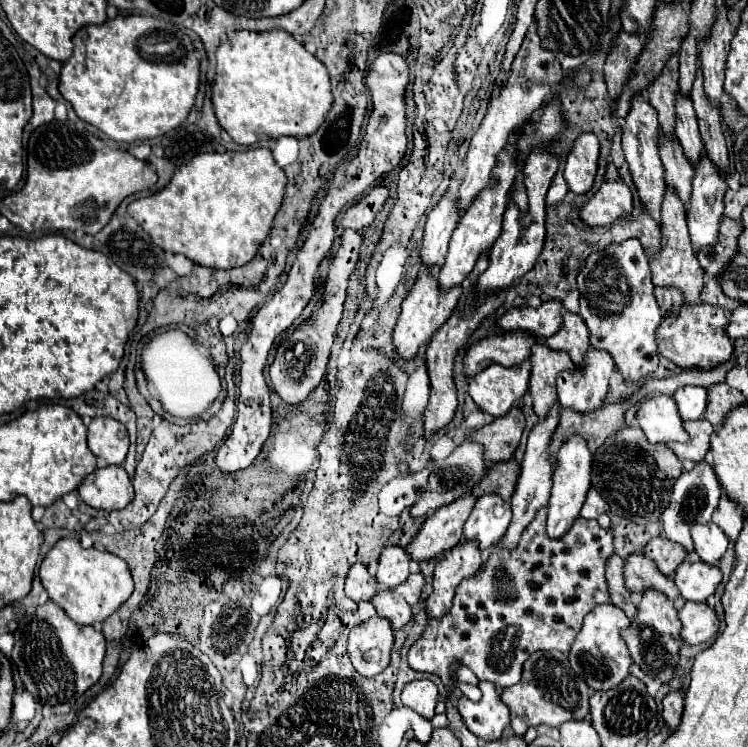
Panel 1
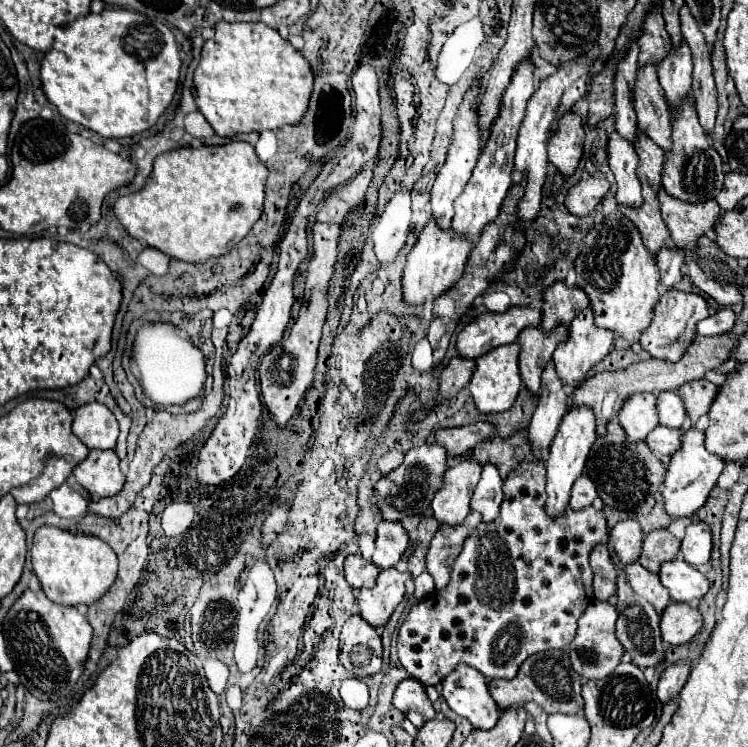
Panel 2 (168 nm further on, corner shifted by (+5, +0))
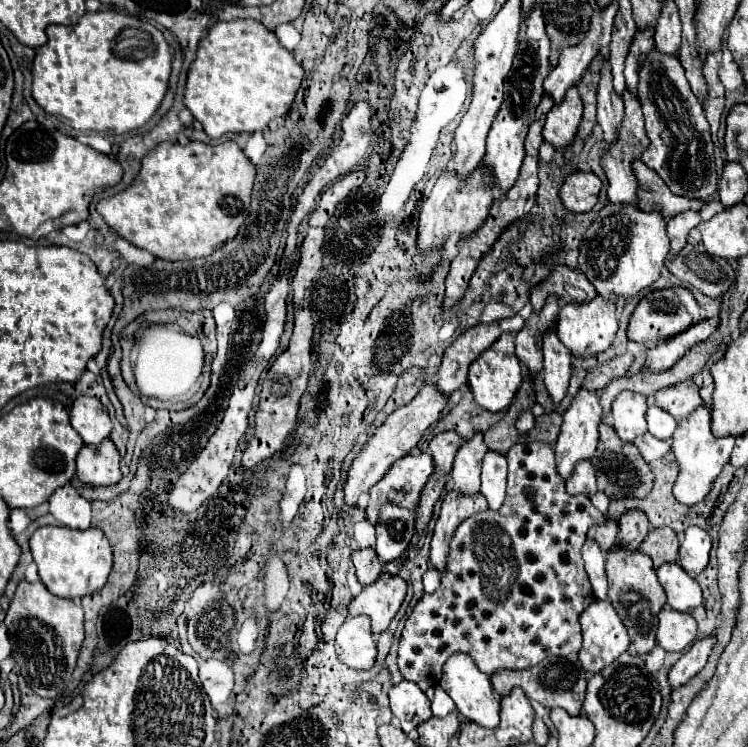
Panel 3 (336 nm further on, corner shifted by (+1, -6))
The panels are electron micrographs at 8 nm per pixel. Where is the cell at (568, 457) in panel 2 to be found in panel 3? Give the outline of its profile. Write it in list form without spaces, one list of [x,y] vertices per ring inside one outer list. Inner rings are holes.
[[[585,387],[579,389],[579,393],[573,397],[569,409],[563,413],[563,423],[559,429],[559,439],[555,443],[555,457],[557,457],[557,471],[567,479],[573,473],[573,467],[581,459],[593,457],[599,441],[599,423],[601,423],[601,403],[599,395],[595,391],[587,391]]]

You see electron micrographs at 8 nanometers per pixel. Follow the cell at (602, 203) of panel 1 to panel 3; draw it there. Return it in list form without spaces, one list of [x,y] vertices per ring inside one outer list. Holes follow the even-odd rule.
[[[577,171],[565,177],[559,189],[559,197],[567,211],[585,213],[591,211],[593,205],[597,203],[599,191],[601,191],[601,181],[597,175]]]

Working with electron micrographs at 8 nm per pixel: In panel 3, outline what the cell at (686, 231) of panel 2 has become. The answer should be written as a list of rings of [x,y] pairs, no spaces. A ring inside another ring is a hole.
[[[635,159],[631,167],[633,167],[633,175],[637,179],[637,185],[639,185],[637,203],[641,205],[641,209],[661,209],[665,213],[665,219],[669,219],[681,211],[701,209],[703,201],[673,195],[669,191],[669,187],[665,185],[665,181],[653,169],[649,169],[643,161]]]

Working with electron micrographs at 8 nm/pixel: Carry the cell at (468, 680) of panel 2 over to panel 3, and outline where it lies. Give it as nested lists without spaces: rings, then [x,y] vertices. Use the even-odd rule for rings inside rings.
[[[453,653],[445,665],[443,675],[439,681],[439,687],[453,699],[457,711],[473,723],[485,725],[485,727],[497,727],[499,721],[499,699],[493,695],[493,685],[485,673],[477,669],[473,659],[467,653]]]

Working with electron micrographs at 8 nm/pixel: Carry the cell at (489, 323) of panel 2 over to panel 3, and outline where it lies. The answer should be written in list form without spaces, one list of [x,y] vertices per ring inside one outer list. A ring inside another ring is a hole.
[[[509,317],[505,321],[497,321],[497,325],[475,325],[473,329],[461,333],[443,353],[435,387],[443,395],[449,395],[465,385],[471,361],[493,345],[501,333],[517,333],[523,325],[525,321],[521,317]]]

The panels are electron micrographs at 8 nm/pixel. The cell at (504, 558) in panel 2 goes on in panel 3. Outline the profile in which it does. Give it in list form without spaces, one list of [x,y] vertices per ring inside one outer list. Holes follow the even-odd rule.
[[[543,441],[515,443],[507,453],[509,477],[505,503],[493,511],[485,509],[463,523],[453,533],[449,557],[441,585],[433,593],[425,593],[405,621],[399,639],[399,669],[407,681],[413,681],[427,691],[441,679],[441,667],[453,653],[469,653],[485,675],[497,669],[529,669],[545,657],[565,657],[581,649],[579,615],[595,599],[589,577],[583,567],[581,547],[587,539],[587,529],[595,523],[605,523],[587,495],[569,495],[565,481],[557,473],[555,451]]]

